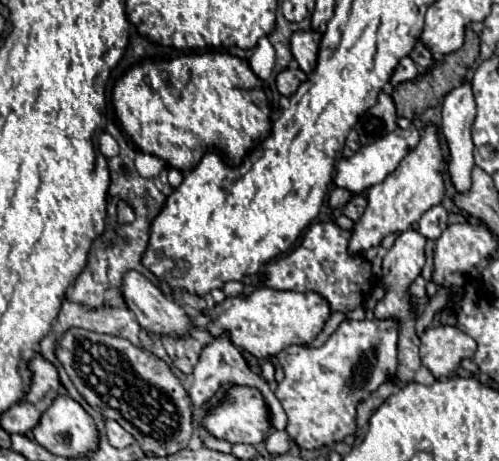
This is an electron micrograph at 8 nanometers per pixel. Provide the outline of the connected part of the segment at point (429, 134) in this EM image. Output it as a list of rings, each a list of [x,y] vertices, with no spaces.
[[[427,124],[419,144],[399,162],[399,166],[383,182],[367,190],[367,208],[363,220],[359,220],[359,224],[355,224],[353,228],[351,252],[359,254],[371,246],[379,246],[383,236],[393,232],[403,232],[403,228],[415,224],[431,206],[439,204],[445,196],[443,170],[445,170],[445,160],[437,128],[433,124]]]

